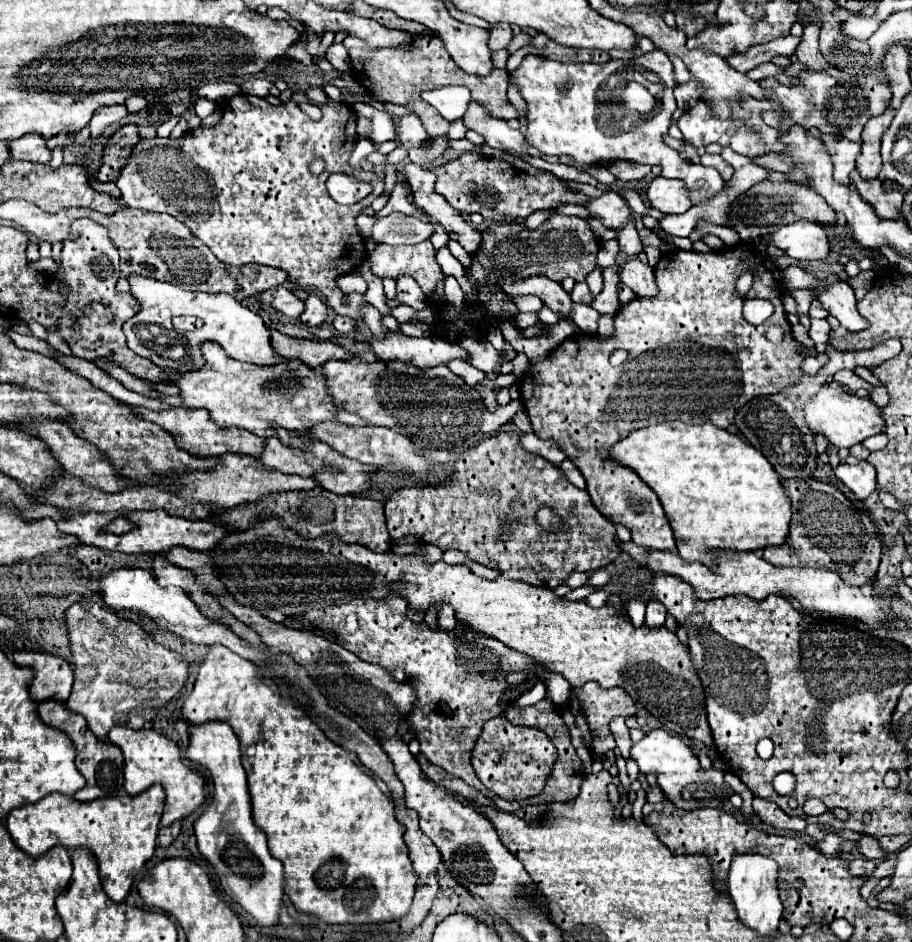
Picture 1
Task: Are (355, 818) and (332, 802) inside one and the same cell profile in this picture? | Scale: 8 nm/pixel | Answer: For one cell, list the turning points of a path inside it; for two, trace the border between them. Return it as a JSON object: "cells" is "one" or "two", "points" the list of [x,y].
{"cells":"one","points":[[343,811]]}

